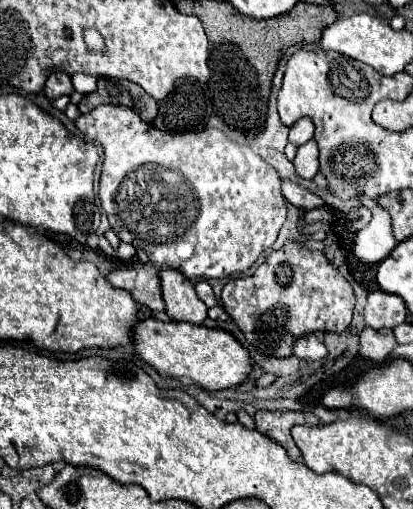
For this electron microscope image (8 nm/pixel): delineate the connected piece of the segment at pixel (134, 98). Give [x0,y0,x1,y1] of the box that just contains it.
[79,79,157,123]

